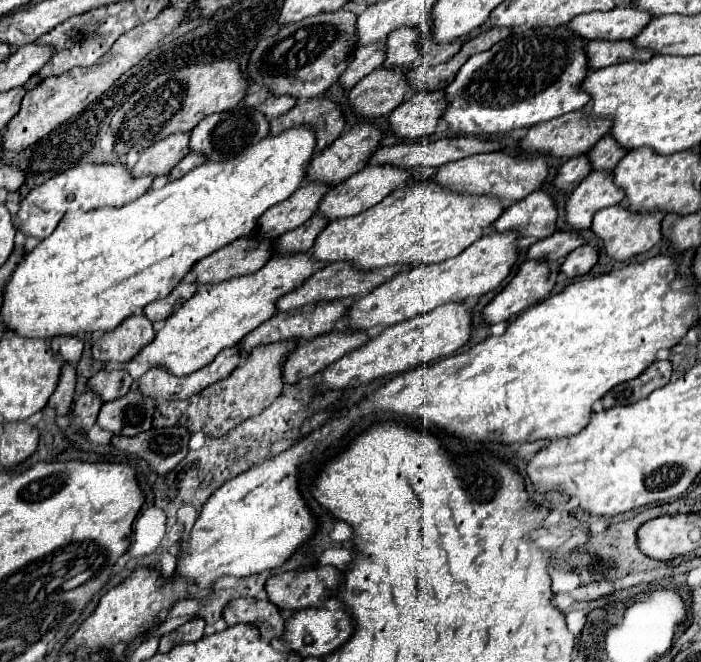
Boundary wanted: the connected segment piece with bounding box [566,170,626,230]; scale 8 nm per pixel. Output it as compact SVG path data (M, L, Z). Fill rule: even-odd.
M592 170L570 194L566 202L566 222L576 230L588 230L600 208L620 204L624 196L622 188L614 184L612 170Z

